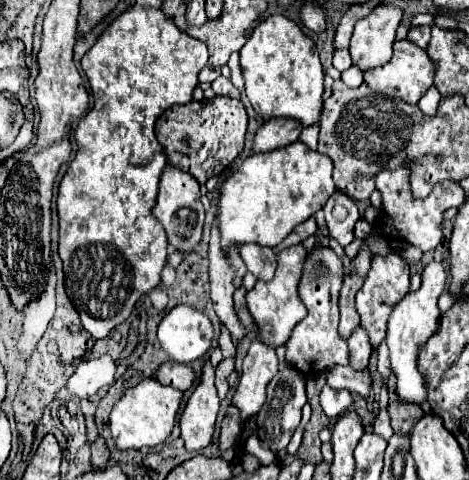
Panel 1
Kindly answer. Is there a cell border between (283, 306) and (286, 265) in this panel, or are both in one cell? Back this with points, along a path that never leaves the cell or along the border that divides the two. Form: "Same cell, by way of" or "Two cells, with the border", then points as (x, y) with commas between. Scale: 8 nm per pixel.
Same cell, by way of (279, 302)

